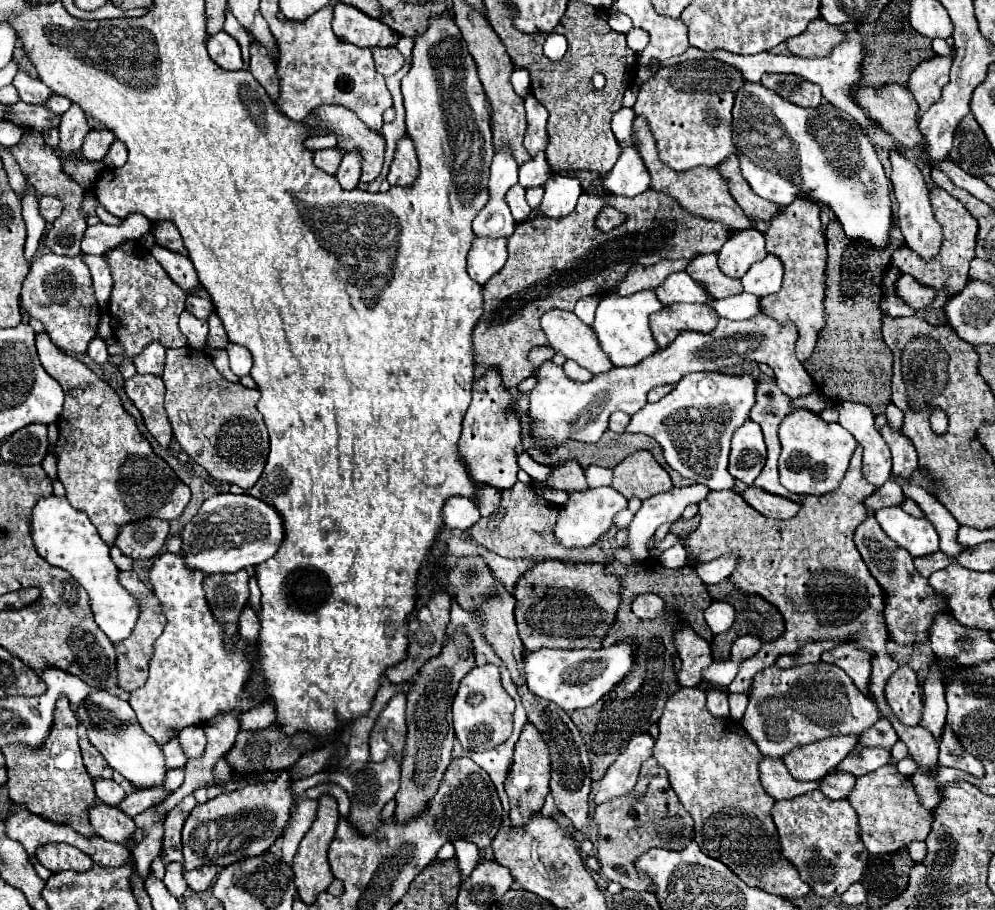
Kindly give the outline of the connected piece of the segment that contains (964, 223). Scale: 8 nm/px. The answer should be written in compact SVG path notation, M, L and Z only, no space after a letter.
M934 188L930 192L930 200L932 200L932 206L934 206L934 212L936 212L936 220L940 222L940 226L944 228L944 242L942 242L942 248L940 248L940 254L936 258L932 258L932 262L924 262L922 258L918 258L918 254L912 254L912 250L908 248L898 248L894 254L892 254L892 264L898 266L902 272L914 276L920 284L926 284L926 286L934 286L938 290L938 296L936 300L924 308L924 310L918 310L918 318L924 318L924 312L930 310L930 308L936 308L938 314L940 314L940 322L944 324L944 302L946 298L950 298L952 294L956 294L956 290L960 290L960 286L964 286L964 282L968 280L968 268L970 268L970 262L974 258L974 246L976 246L976 234L978 234L978 224L976 220L972 218L972 214L968 214L964 210L964 206L952 198L948 192L940 190L940 188Z

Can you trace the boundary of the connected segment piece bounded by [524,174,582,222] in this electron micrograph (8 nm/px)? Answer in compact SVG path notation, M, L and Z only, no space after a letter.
M550 176L548 182L544 184L546 192L544 192L544 198L540 202L538 208L530 210L528 218L524 222L530 222L530 220L536 220L536 216L550 216L550 218L560 218L560 216L566 216L574 210L576 206L576 200L582 192L582 186L576 178L570 178L570 176Z

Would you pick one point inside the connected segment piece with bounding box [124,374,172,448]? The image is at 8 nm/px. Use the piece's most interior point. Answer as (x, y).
(146, 391)

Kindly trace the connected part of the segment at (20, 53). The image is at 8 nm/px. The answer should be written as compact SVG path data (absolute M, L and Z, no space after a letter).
M20 44L16 46L16 50L14 50L14 56L16 56L16 60L18 60L18 66L20 66L20 70L28 72L32 78L38 78L38 72L36 72L36 68L32 66L32 62L30 62L28 54L24 52L24 48L22 48Z

